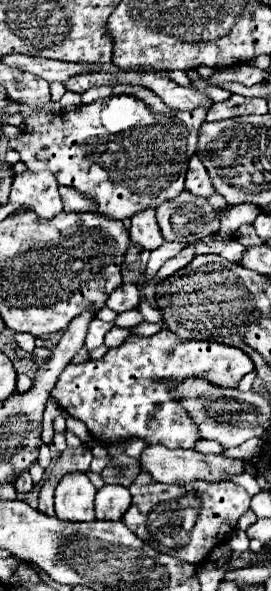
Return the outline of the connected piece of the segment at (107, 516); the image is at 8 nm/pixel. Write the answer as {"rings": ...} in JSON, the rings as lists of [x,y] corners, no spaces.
{"rings":[[[105,484],[95,496],[95,516],[99,520],[121,520],[129,504],[129,488],[119,484]]]}

